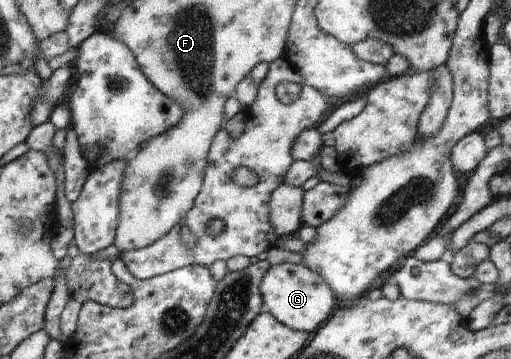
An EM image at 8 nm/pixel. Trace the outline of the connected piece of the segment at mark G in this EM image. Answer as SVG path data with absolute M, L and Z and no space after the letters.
M282 263L270 266L262 278L260 291L265 312L271 313L275 320L278 320L281 324L287 326L287 328L309 334L314 334L331 316L331 312L333 312L333 308L337 304L337 298L332 288L319 273L316 273L305 265L296 265L295 263Z

